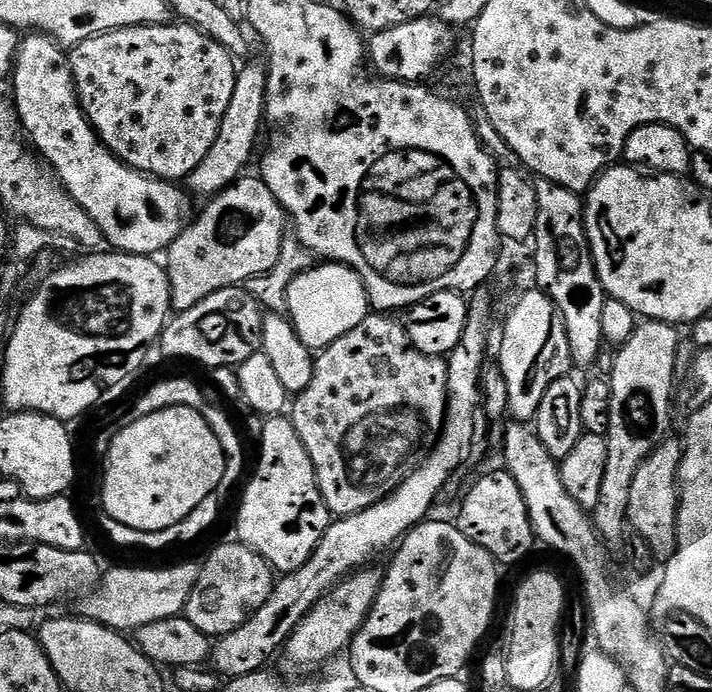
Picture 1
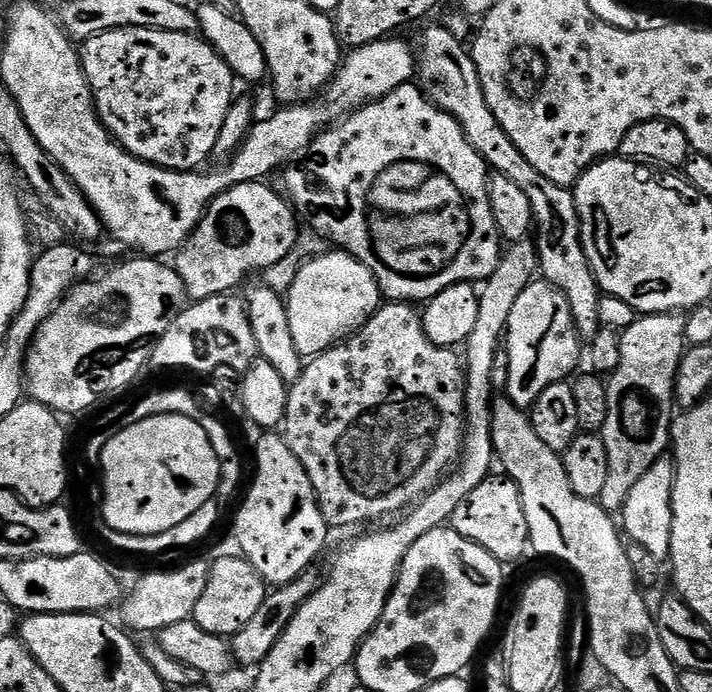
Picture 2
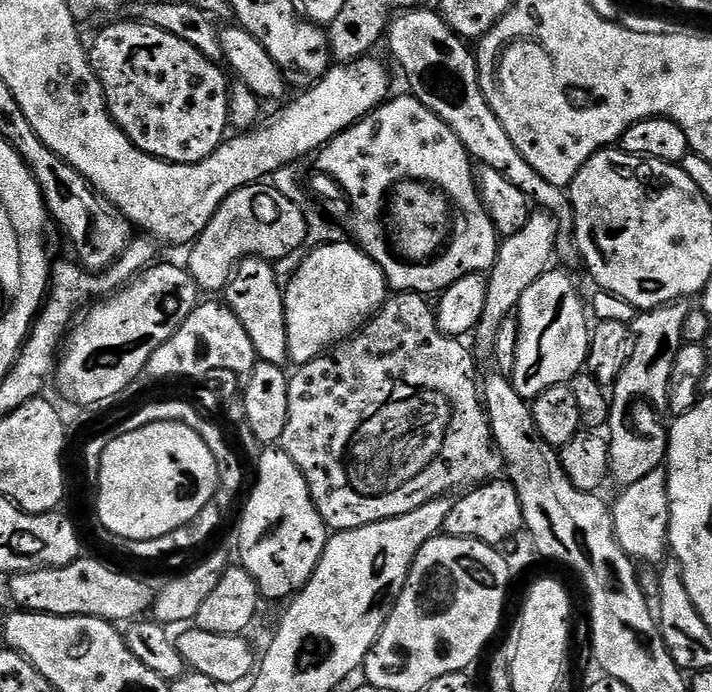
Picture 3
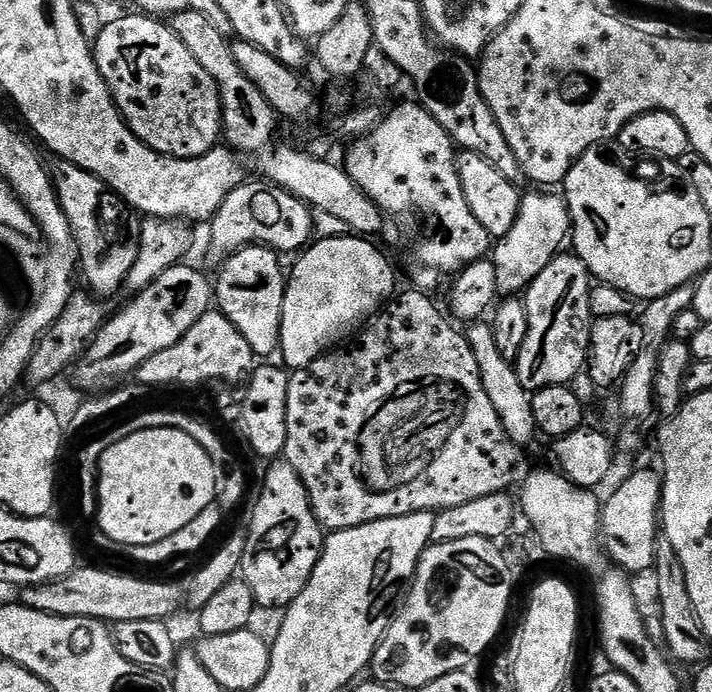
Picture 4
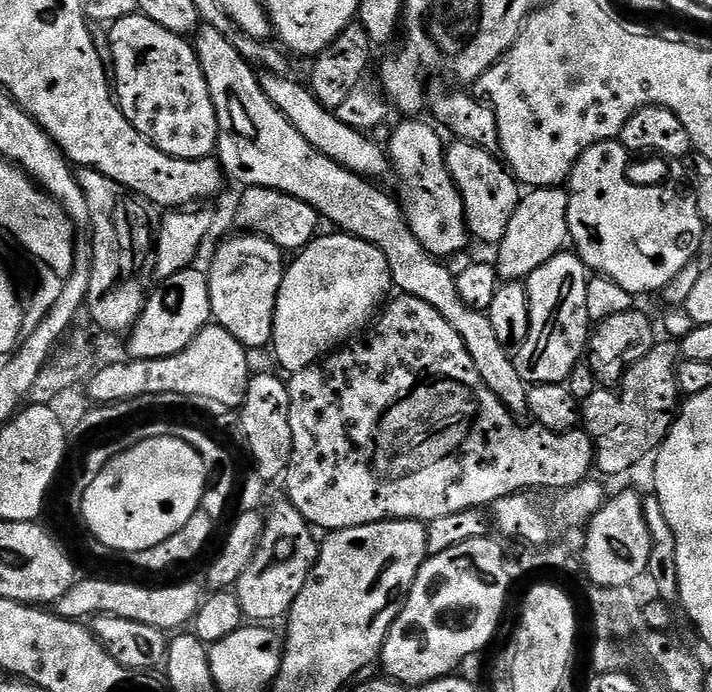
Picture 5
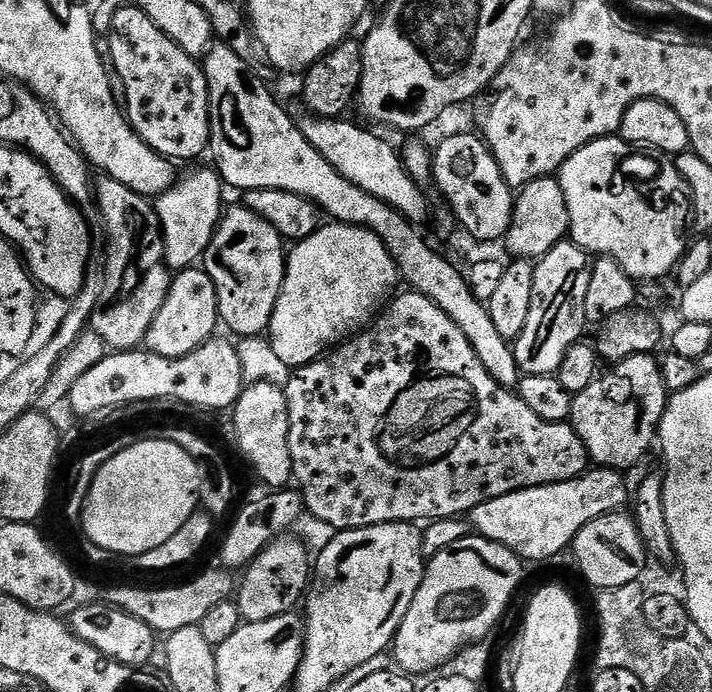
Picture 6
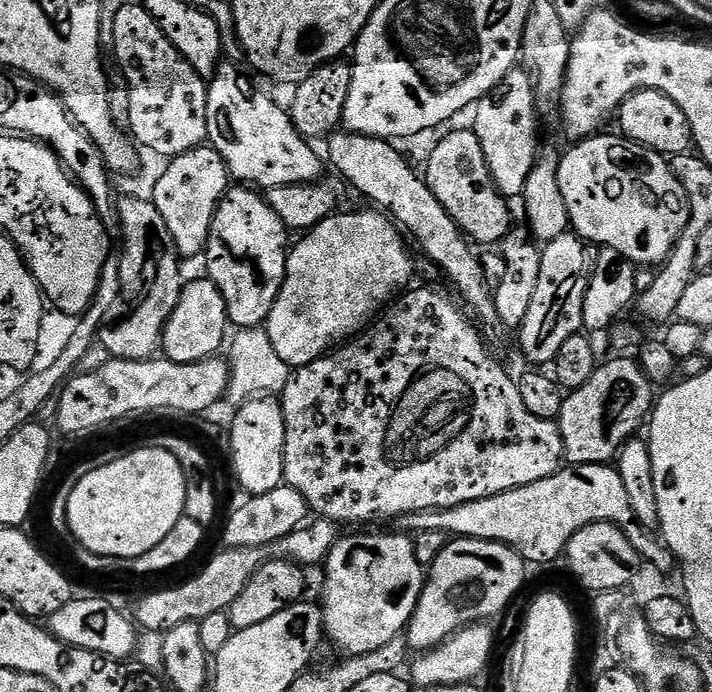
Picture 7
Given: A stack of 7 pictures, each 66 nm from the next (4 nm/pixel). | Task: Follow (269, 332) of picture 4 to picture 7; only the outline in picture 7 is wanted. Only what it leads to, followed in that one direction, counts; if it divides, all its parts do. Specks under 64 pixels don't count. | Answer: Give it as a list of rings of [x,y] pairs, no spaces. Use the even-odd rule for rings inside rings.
[[[232,186],[221,198],[213,222],[209,228],[209,238],[206,247],[208,259],[208,277],[218,286],[222,298],[226,302],[229,321],[237,329],[259,328],[267,321],[270,310],[280,293],[280,287],[288,265],[289,229],[285,228],[282,218],[274,214],[267,199],[259,191],[248,186]]]

